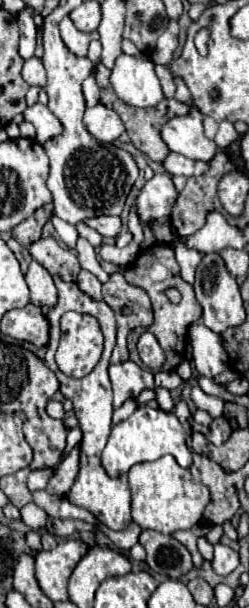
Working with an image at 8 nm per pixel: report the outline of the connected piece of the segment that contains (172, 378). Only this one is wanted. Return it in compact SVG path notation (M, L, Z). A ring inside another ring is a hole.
M159 370L155 374L155 386L161 386L161 388L167 388L167 390L173 390L173 388L179 388L183 384L181 376L173 370L173 372L163 372Z

